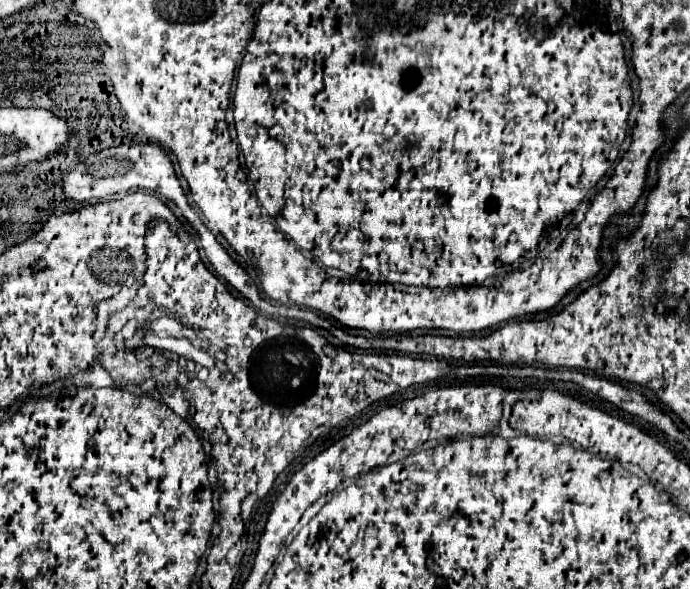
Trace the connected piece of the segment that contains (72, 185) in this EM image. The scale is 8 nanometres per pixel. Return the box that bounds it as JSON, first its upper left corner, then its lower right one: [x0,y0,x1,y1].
[62,144,186,205]

